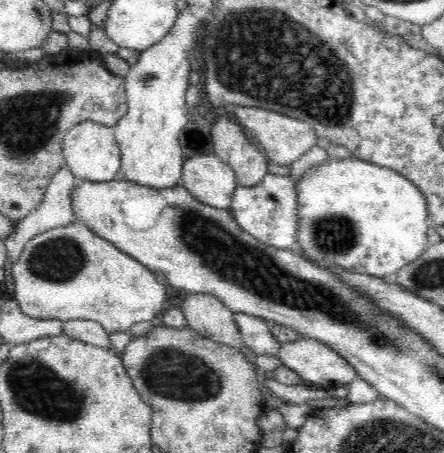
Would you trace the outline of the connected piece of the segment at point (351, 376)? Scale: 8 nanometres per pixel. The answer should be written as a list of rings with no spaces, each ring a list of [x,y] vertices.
[[[301,337],[282,343],[278,358],[282,365],[296,372],[305,383],[334,388],[359,378],[356,370],[340,354],[316,339]]]

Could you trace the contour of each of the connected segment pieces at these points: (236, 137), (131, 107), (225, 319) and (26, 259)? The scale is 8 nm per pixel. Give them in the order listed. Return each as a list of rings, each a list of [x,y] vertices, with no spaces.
[[[216,116],[212,123],[214,152],[236,173],[236,184],[254,187],[268,174],[267,157],[231,116]]]
[[[186,7],[164,40],[143,50],[136,64],[130,67],[125,76],[128,110],[113,127],[121,152],[118,177],[153,189],[167,189],[180,184],[184,154],[178,143],[178,135],[188,122],[188,114],[192,112],[186,108],[186,90],[190,84],[190,62],[200,54],[197,45],[203,24]]]
[[[189,293],[180,306],[188,321],[188,326],[198,332],[198,334],[226,346],[239,347],[243,343],[238,325],[236,325],[234,320],[235,312],[228,308],[217,296]]]
[[[79,221],[48,230],[29,240],[14,264],[12,275],[14,283],[11,297],[20,305],[24,315],[64,322],[92,320],[100,323],[109,333],[129,331],[138,322],[152,320],[163,309],[168,298],[166,284],[160,282],[154,272]]]

